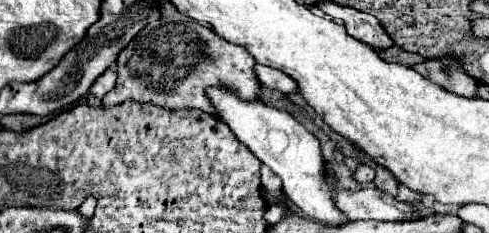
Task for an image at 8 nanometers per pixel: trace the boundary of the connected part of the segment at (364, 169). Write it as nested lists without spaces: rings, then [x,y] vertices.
[[[360,164],[360,166],[352,172],[352,178],[354,178],[358,184],[372,182],[372,180],[374,180],[374,168],[368,166],[368,164]]]

